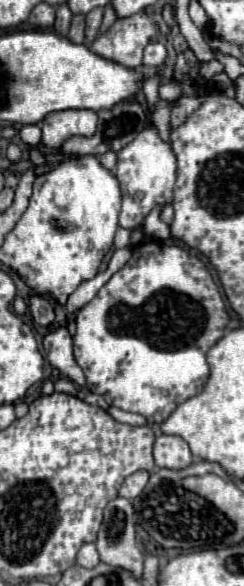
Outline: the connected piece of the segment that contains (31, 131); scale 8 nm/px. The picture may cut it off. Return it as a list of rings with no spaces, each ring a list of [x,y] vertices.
[[[26,124],[26,126],[22,126],[18,134],[20,134],[22,142],[26,142],[28,146],[38,146],[38,144],[40,144],[40,138],[42,138],[42,132],[40,132],[40,128],[38,128],[36,124]]]

